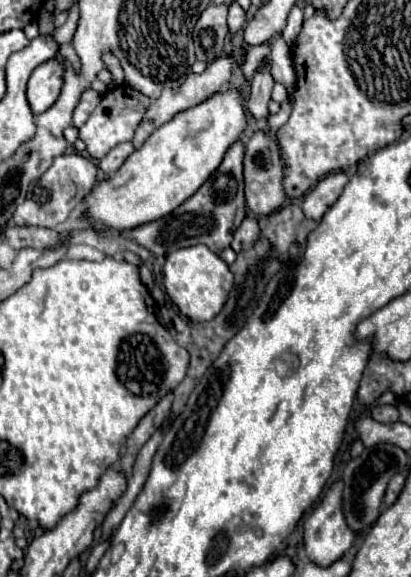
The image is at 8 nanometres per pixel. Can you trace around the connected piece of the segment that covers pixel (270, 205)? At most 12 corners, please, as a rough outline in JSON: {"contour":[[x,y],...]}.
{"contour":[[275,135],[247,139],[243,167],[247,209],[277,211],[283,157]]}

